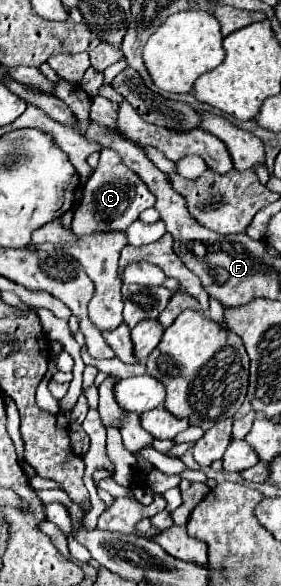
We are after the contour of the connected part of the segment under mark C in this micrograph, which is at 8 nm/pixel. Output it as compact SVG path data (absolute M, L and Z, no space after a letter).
M104 149L100 153L98 167L84 185L84 195L70 227L76 235L88 235L96 231L124 231L132 221L138 219L144 209L152 207L154 201L156 197L150 193L150 189L118 161L118 153Z

